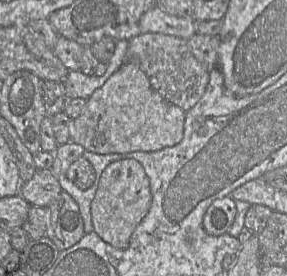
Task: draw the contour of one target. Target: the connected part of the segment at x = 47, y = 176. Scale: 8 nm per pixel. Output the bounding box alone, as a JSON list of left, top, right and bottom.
[19,169,61,208]

